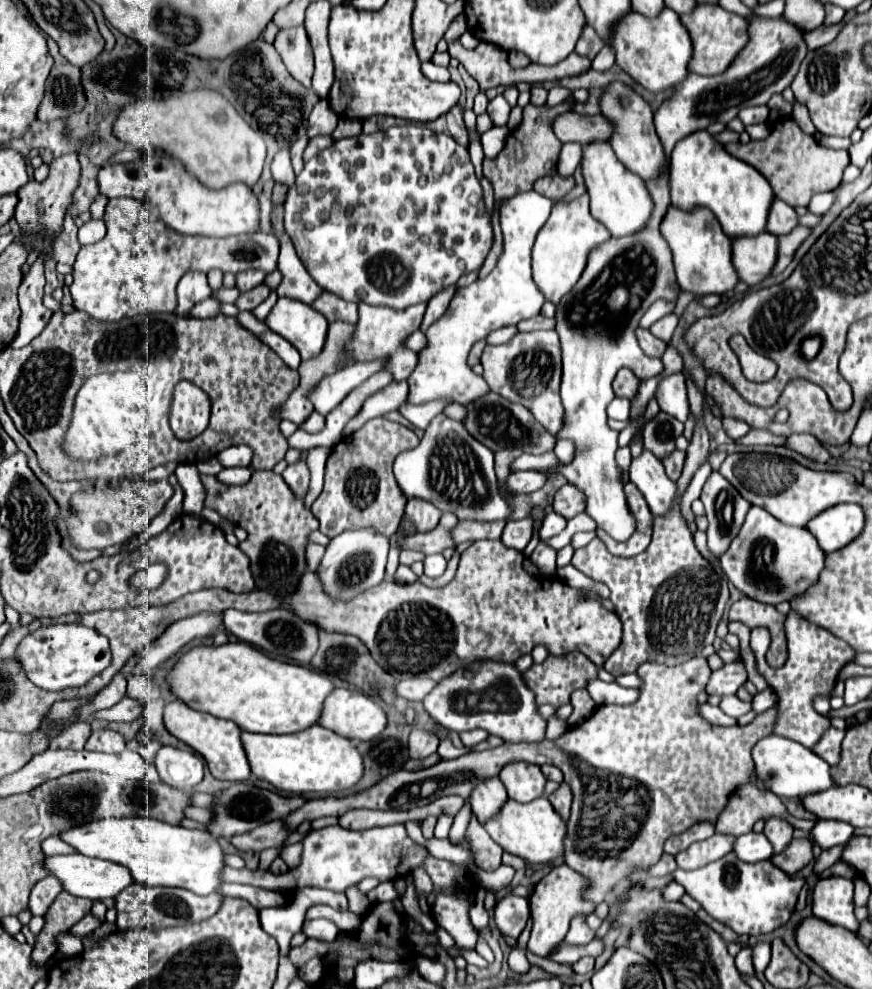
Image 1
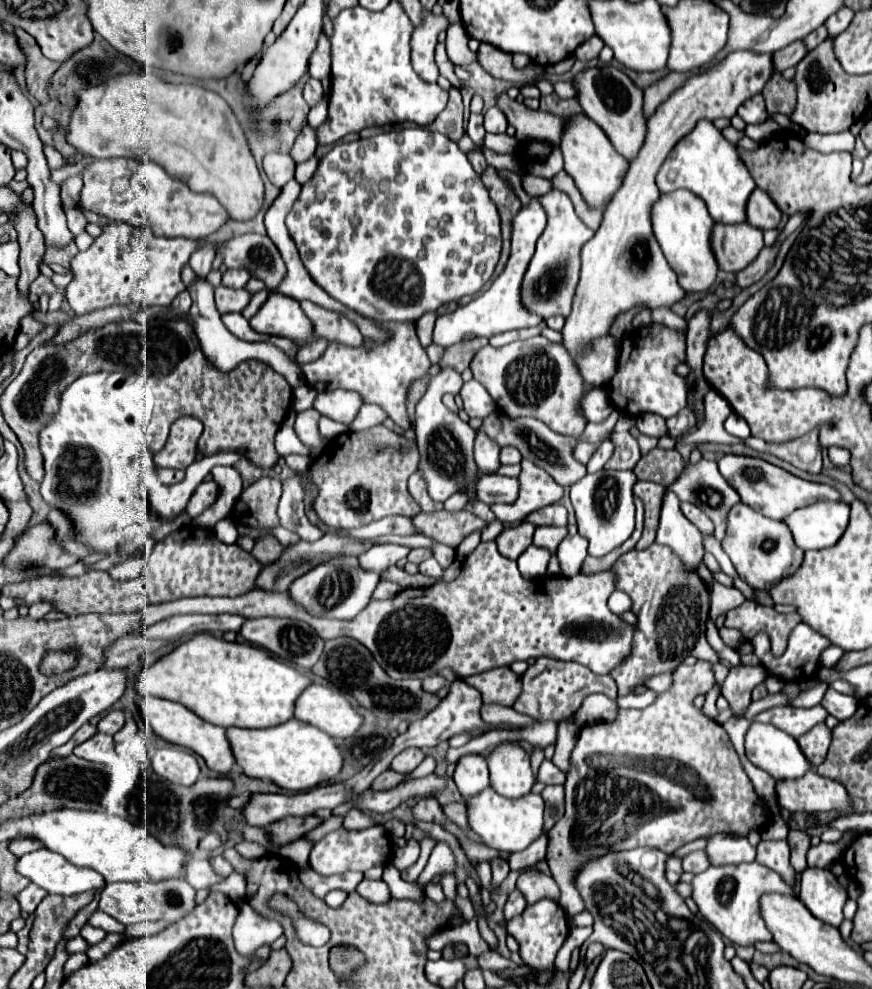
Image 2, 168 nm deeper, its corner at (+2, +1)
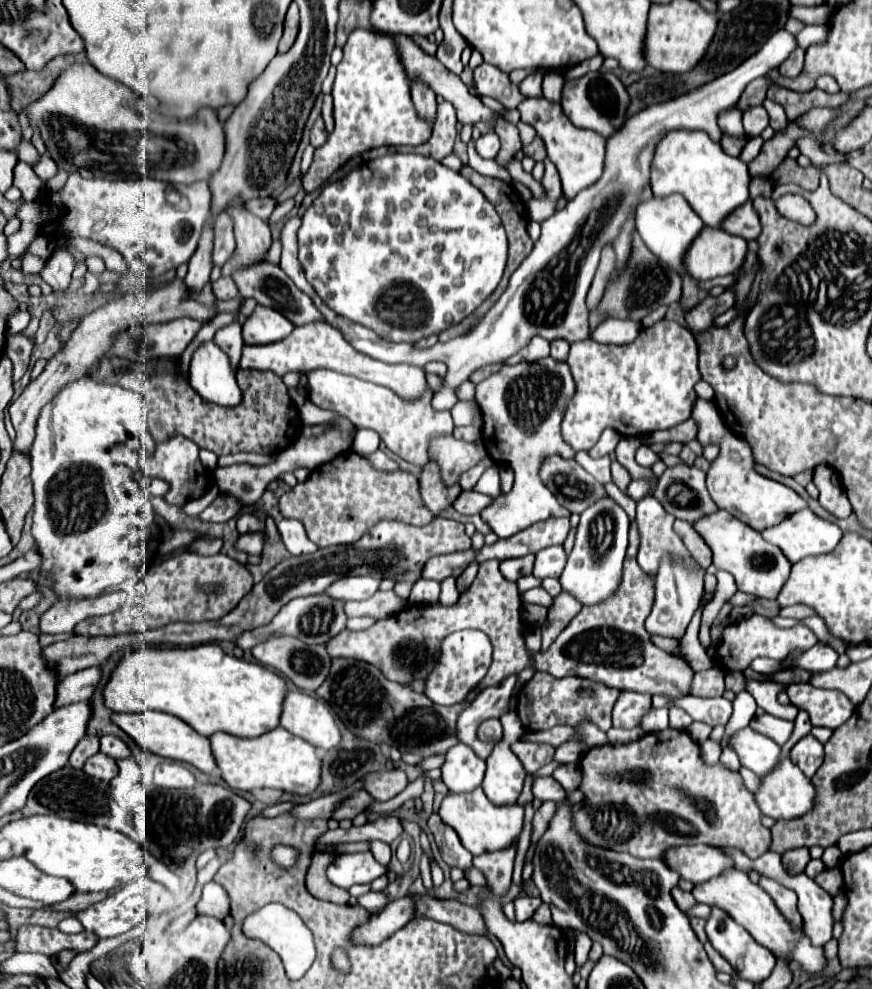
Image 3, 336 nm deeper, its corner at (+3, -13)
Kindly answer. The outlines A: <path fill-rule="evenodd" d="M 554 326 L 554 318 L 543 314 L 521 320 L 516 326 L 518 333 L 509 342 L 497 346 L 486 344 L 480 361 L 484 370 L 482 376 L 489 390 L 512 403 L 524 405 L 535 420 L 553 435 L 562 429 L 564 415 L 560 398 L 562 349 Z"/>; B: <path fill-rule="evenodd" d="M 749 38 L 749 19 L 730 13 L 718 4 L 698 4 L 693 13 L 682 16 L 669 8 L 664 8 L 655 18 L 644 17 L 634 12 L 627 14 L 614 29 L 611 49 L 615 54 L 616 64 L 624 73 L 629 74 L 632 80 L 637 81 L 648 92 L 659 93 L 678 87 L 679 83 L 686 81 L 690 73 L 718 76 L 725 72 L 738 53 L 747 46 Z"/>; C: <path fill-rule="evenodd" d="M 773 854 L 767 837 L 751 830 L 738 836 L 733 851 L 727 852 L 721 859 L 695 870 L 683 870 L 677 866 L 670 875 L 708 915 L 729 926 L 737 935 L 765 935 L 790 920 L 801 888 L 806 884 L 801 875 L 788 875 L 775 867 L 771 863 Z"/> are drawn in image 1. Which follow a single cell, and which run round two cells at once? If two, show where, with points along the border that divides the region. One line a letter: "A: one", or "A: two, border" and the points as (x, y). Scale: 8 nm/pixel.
A: two, border (553, 330), (536, 329), (518, 332)
B: two, border (680, 16), (680, 22), (689, 34), (692, 44), (692, 56), (688, 67), (690, 72)
C: two, border (733, 850), (740, 859), (746, 862), (770, 860)

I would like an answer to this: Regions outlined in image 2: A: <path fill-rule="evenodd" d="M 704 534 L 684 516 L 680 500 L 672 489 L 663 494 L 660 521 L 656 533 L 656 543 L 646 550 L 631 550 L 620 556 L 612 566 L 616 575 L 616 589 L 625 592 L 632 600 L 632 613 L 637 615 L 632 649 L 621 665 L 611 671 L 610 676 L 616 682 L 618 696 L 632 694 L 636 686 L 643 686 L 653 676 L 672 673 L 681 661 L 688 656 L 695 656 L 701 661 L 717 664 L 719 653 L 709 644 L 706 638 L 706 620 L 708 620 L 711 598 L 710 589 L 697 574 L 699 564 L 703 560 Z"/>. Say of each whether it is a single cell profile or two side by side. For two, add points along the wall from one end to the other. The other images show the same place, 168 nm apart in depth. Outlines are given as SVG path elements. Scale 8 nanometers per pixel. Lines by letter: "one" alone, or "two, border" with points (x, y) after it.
A: two, border (656, 543), (666, 545), (686, 568), (696, 573)

